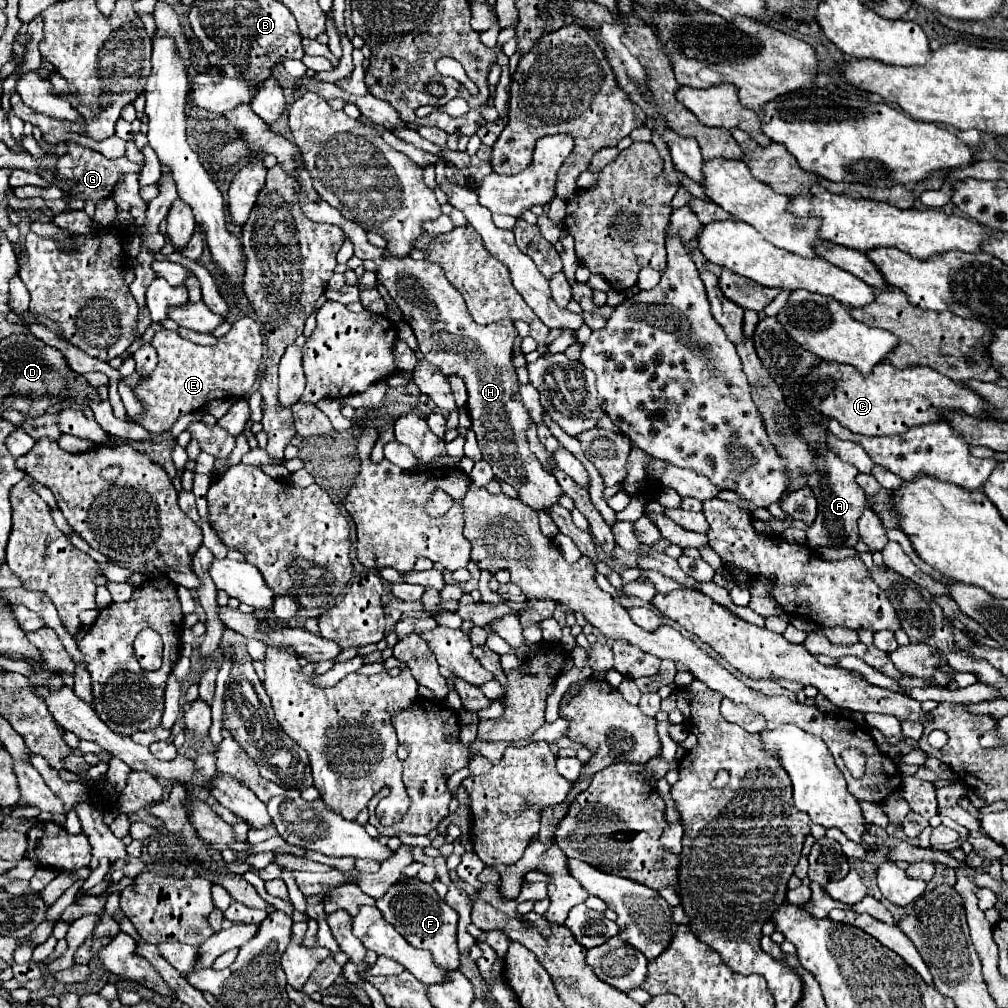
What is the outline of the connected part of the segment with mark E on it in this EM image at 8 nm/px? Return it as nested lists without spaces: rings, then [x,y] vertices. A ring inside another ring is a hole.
[[[252,318],[234,322],[232,330],[214,346],[194,344],[172,330],[158,330],[152,338],[152,346],[158,352],[158,366],[134,388],[134,394],[144,410],[142,420],[136,424],[150,434],[160,434],[172,428],[182,414],[200,410],[212,400],[246,396],[254,386],[262,364],[262,334],[260,326]]]

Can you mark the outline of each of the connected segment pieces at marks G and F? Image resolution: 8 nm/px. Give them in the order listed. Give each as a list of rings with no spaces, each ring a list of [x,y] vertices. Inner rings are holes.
[[[66,142],[68,146],[68,152],[64,156],[58,158],[58,164],[56,164],[56,180],[60,182],[72,182],[70,188],[66,188],[64,192],[68,194],[68,198],[64,198],[66,202],[72,202],[72,200],[92,200],[94,204],[98,200],[104,200],[104,198],[110,198],[116,182],[120,180],[122,174],[128,174],[128,172],[140,172],[140,164],[134,164],[126,158],[118,158],[118,160],[108,160],[104,158],[100,152],[94,152],[90,148],[84,148],[76,142]]]
[[[400,878],[382,898],[378,898],[378,910],[382,916],[416,948],[430,950],[434,962],[446,966],[446,970],[458,970],[460,966],[460,952],[456,942],[456,924],[458,912],[450,908],[446,902],[440,902],[436,890],[420,882],[418,878]]]

